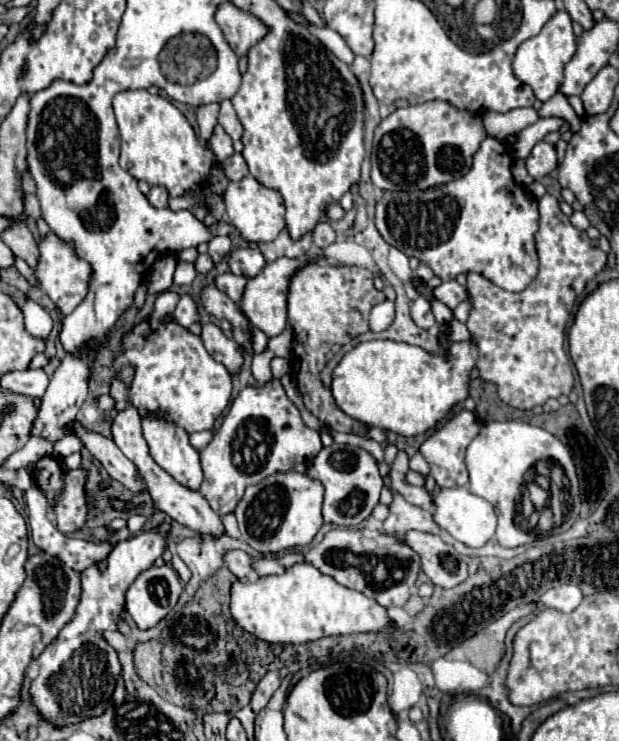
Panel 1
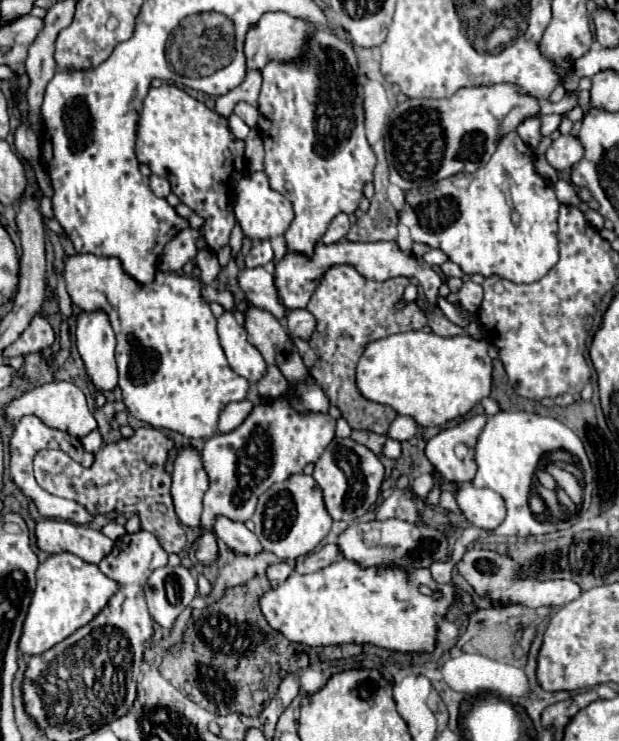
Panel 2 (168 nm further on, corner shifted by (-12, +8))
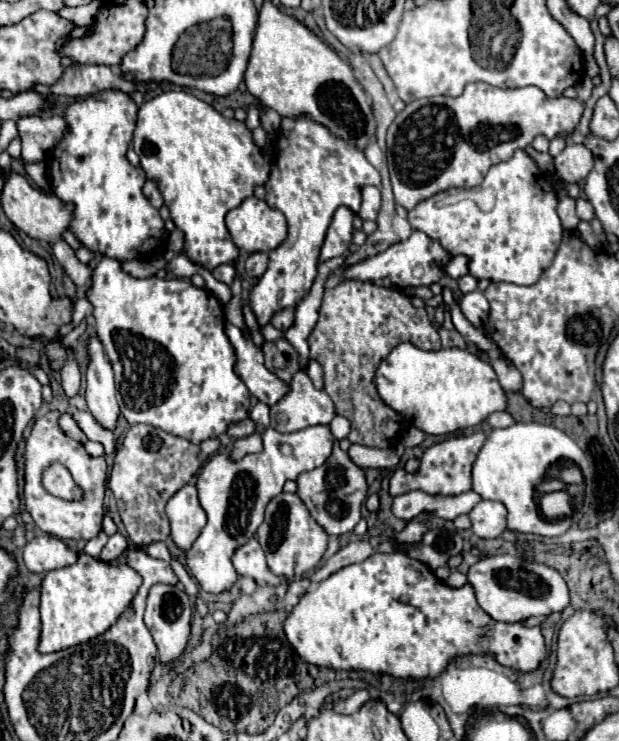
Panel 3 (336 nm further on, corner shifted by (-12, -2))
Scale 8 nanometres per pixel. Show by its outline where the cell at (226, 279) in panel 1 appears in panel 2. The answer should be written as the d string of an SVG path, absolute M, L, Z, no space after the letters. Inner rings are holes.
M246 268L246 270L242 270L238 284L244 290L244 294L246 294L246 298L250 300L252 306L270 312L278 320L282 320L286 316L284 306L280 306L280 300L276 298L274 274L270 274L266 268L252 268L252 270Z

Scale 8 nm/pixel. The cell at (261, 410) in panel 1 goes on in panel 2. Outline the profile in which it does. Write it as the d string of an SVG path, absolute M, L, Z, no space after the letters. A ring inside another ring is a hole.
M276 398L276 400L260 400L250 412L250 416L236 430L226 432L226 434L214 434L212 438L206 440L200 456L204 462L204 470L208 474L210 488L204 494L200 536L192 542L192 550L196 552L196 558L202 566L210 566L212 562L218 560L218 538L212 530L216 516L226 516L234 522L250 520L256 510L256 502L260 494L264 494L264 490L268 490L274 482L282 482L284 478L302 472L306 464L314 464L322 456L324 448L334 440L334 426L336 426L336 420L330 414L300 416L296 410L288 406L288 402L284 402L282 398Z

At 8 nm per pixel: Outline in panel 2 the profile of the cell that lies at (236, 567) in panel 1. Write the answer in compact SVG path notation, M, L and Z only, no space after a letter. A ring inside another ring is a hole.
M280 562L280 564L274 564L268 568L268 578L273 581L269 581L272 587L276 587L282 584L290 574L294 572L294 564L288 564L288 562Z

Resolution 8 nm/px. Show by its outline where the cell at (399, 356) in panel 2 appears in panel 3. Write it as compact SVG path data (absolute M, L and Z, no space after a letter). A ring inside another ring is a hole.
M412 342L398 344L376 368L376 388L380 398L406 420L414 420L414 426L432 436L452 434L456 430L472 428L486 420L492 412L506 408L506 394L496 378L490 364L482 362L478 356L462 348L442 348L442 350L420 350Z

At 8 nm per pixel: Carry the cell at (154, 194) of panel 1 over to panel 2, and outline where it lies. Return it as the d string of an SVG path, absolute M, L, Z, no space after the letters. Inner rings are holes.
M150 176L150 188L152 188L152 192L156 194L156 196L160 196L160 198L166 198L168 194L170 194L170 184L168 184L168 180L166 178L160 178L160 176Z

